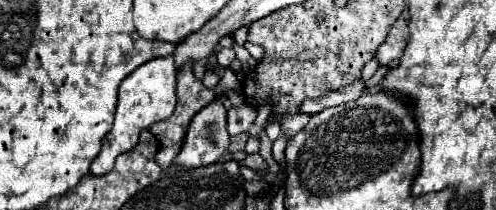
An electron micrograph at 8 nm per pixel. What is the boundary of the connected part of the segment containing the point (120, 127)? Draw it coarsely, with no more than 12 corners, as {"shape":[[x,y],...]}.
{"shape":[[173,57],[151,59],[119,87],[113,129],[91,163],[113,169],[139,133],[175,111]]}

